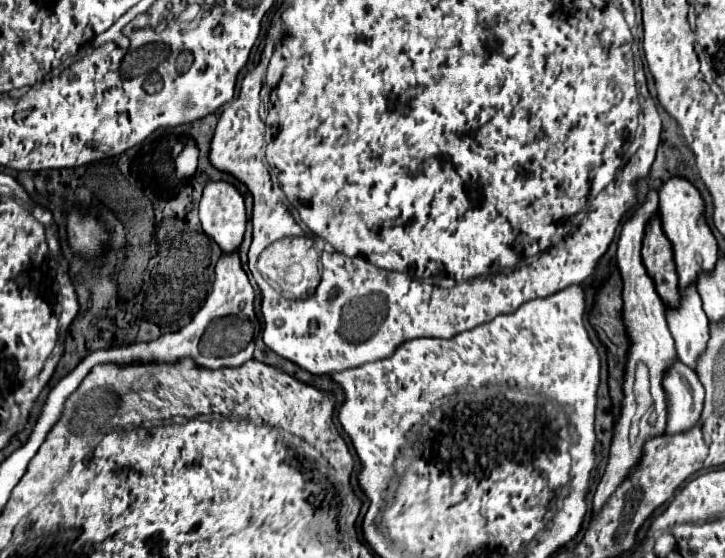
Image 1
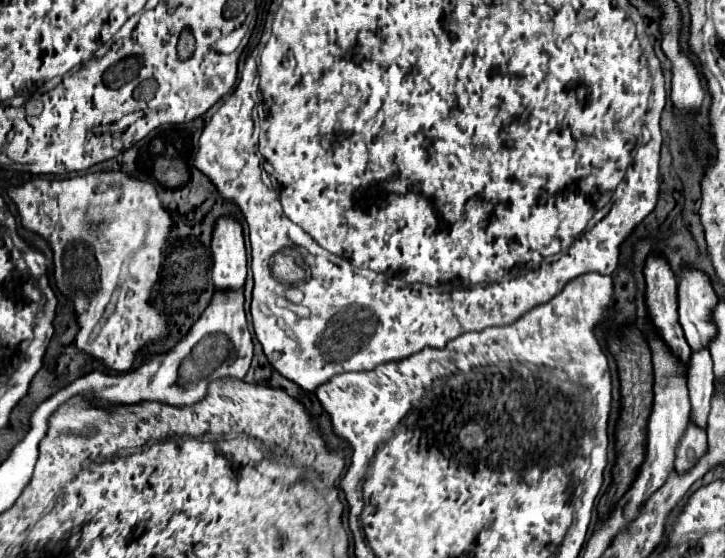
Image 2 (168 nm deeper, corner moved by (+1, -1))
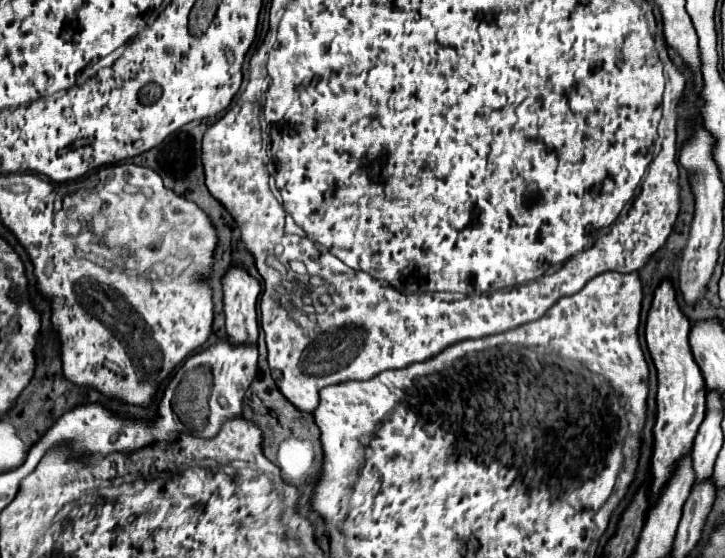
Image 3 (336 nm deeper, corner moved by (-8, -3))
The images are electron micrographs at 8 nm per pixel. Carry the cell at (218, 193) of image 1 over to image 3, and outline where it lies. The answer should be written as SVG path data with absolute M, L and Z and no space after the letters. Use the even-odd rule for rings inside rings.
M230 266L222 278L224 290L224 314L226 314L226 334L230 342L256 342L258 322L256 322L256 298L260 294L260 284L246 268Z

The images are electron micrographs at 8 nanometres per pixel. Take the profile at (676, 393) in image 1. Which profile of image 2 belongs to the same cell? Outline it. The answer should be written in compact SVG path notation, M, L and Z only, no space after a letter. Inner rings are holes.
M689 424L677 448L677 462L675 462L677 472L679 474L689 472L689 468L697 464L697 460L705 454L705 450L707 450L707 434L701 428Z

